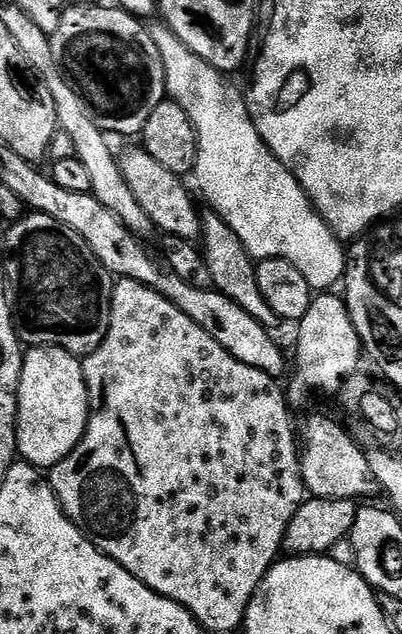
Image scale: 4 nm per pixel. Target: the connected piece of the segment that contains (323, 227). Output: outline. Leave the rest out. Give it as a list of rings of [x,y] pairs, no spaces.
[[[154,22],[148,30],[164,61],[166,94],[188,113],[196,129],[198,160],[193,178],[198,179],[203,197],[210,202],[209,210],[232,225],[232,233],[244,241],[244,249],[255,261],[283,259],[296,265],[315,293],[337,288],[346,274],[347,248],[312,206],[296,177],[268,149],[252,121],[243,92],[226,88],[223,72],[196,57],[165,23]]]

